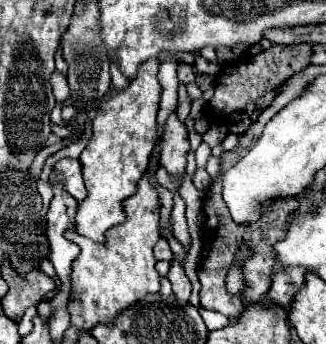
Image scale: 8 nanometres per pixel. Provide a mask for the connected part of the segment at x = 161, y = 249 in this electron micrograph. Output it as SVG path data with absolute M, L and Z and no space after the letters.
M161 240L153 246L153 254L157 260L171 260L173 258L173 252L169 250L169 242L167 240Z

